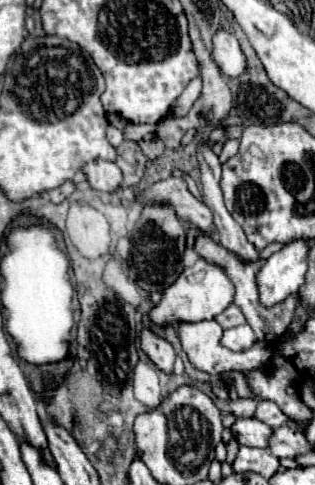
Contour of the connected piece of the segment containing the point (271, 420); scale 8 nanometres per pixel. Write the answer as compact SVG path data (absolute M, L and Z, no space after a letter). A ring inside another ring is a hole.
M260 401L256 407L254 417L270 427L280 427L288 423L288 417L278 409L278 405L274 405L272 401Z

